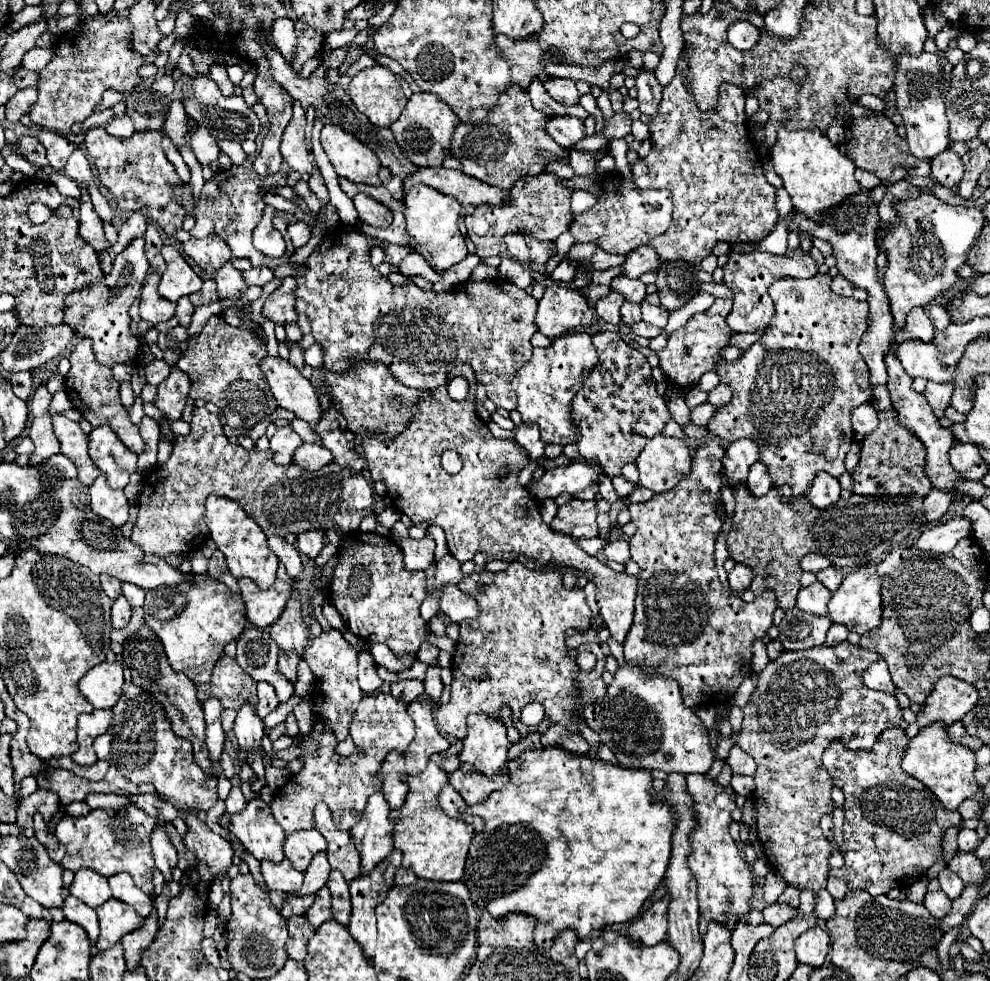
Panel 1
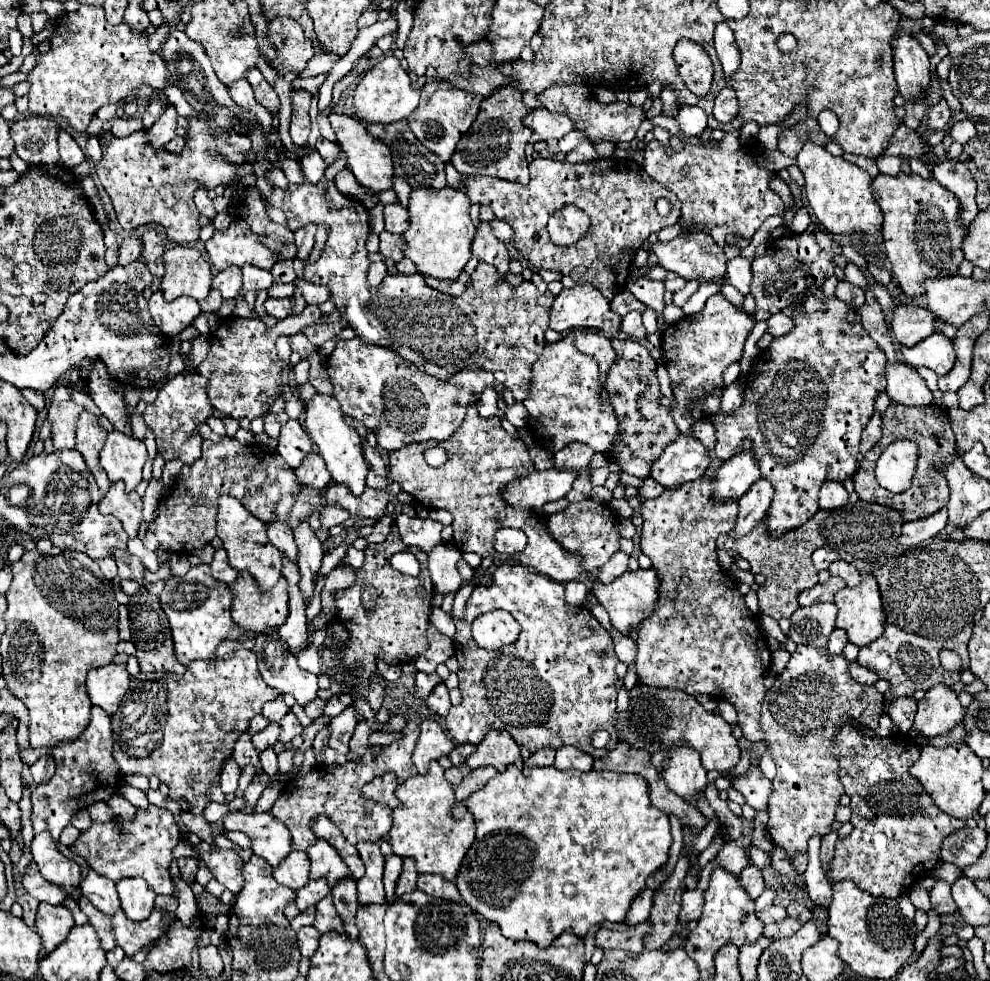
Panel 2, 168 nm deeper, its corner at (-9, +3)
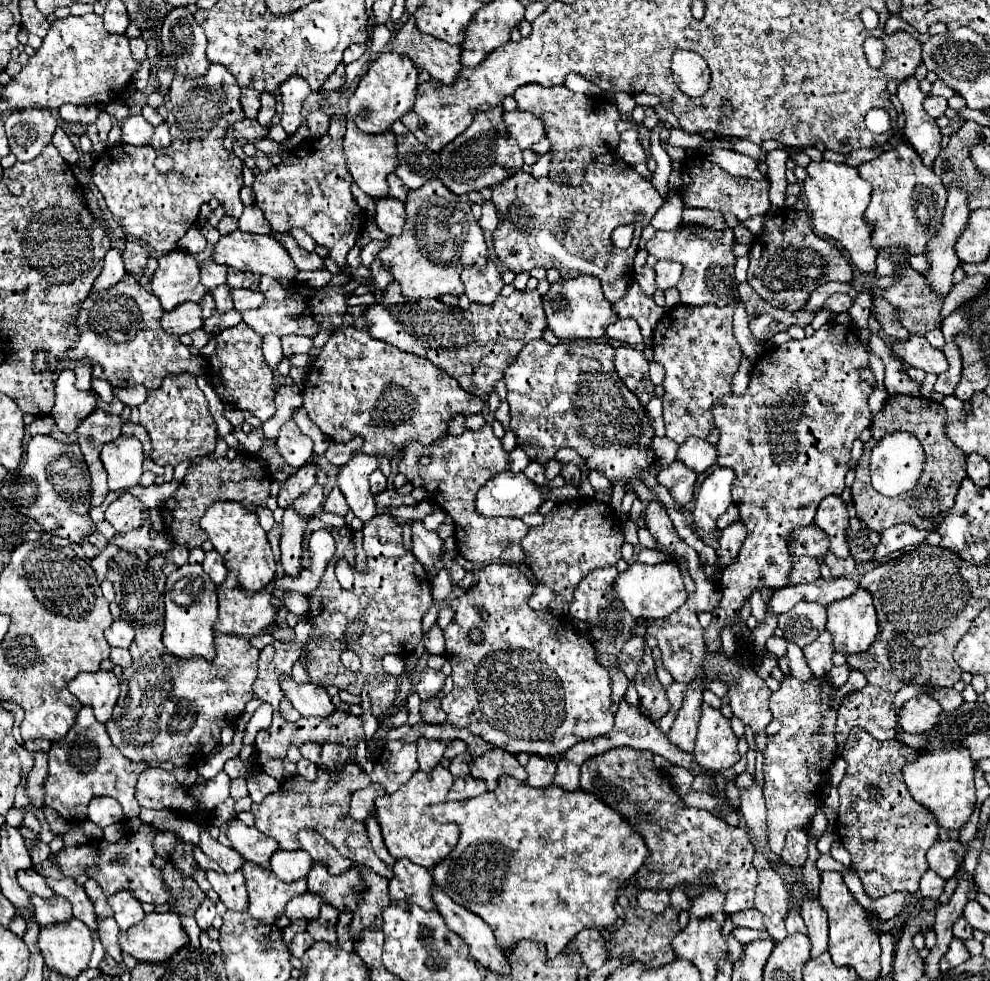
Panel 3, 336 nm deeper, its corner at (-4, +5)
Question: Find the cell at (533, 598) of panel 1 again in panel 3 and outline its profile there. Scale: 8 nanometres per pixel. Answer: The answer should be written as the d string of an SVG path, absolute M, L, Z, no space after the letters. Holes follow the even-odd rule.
M502 562L486 564L476 586L450 602L454 620L446 626L446 660L452 664L454 688L448 698L442 700L446 712L446 724L454 728L468 728L474 736L508 750L510 754L538 754L554 758L582 740L594 740L604 736L614 726L614 714L610 710L610 678L604 666L596 660L594 646L584 640L574 628L570 616L552 614L548 608L532 610L528 598L534 592L534 582L516 566ZM480 610L488 612L488 620L482 620ZM478 628L482 640L474 644L468 634Z

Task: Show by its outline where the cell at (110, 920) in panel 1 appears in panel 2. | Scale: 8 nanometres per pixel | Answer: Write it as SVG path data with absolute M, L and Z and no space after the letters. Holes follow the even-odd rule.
M153 910L151 916L143 922L133 922L123 912L113 916L115 940L127 956L133 956L141 948L153 946L161 936L165 936L165 930L167 926L163 926L163 914L159 910Z

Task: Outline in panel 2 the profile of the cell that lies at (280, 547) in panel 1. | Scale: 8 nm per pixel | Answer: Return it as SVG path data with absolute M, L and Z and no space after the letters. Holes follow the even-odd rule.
M267 524L267 536L281 554L287 554L291 560L297 560L297 544L293 540L293 530L289 528L289 524Z

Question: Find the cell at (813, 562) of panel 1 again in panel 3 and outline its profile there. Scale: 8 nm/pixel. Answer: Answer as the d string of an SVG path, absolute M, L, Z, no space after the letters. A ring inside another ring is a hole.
M826 496L816 512L814 524L820 526L830 536L830 552L838 558L848 558L848 546L844 540L844 528L848 524L846 504L840 496Z

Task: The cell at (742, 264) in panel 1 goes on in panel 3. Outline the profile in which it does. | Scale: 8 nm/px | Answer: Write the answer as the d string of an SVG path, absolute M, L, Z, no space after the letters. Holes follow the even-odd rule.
M780 208L774 214L766 214L764 234L756 236L752 244L748 284L760 294L760 298L776 308L796 312L818 286L832 280L852 280L852 268L842 252L832 242L814 234L810 216L804 210Z

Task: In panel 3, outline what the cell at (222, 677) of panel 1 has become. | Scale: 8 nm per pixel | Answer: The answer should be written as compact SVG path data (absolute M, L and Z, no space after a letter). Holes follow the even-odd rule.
M216 636L216 658L210 662L206 658L190 658L190 660L182 660L182 658L176 658L172 654L160 654L160 652L148 652L140 658L140 662L132 662L132 666L124 668L122 676L120 676L120 698L114 706L114 714L112 718L106 722L106 728L108 728L108 734L112 738L112 742L122 750L124 756L128 756L130 762L162 762L162 760L168 760L172 762L174 766L182 766L182 768L192 768L196 766L198 762L202 762L218 744L220 744L220 732L224 726L234 726L236 718L244 712L244 706L254 698L254 692L252 692L252 684L256 680L256 670L258 670L258 656L260 652L246 640L246 638L232 638L232 636Z

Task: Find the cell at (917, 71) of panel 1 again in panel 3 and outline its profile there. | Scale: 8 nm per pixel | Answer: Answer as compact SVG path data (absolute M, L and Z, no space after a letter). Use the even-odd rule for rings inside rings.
M928 96L928 98L924 100L924 110L926 110L928 116L932 116L932 118L940 118L940 116L944 116L946 108L948 108L948 104L946 104L944 98Z

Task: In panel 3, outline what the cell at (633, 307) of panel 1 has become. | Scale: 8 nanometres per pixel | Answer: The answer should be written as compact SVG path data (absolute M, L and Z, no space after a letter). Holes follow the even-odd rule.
M618 318L612 326L608 326L606 336L614 338L614 340L622 340L622 342L626 342L630 346L636 346L636 344L640 344L644 340L642 334L640 334L638 322L632 320L632 318Z

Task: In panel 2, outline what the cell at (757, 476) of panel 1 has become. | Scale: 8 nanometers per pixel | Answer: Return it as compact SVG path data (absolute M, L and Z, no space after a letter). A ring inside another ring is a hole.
M765 478L757 480L753 488L743 498L739 498L739 516L737 524L731 530L731 538L741 538L749 534L767 516L771 500L773 500L773 486Z

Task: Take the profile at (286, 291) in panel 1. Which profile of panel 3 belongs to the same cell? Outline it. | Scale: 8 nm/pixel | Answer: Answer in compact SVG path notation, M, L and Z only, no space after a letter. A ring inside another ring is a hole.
M238 288L238 290L230 290L232 298L234 298L234 308L238 312L246 312L246 310L258 310L264 304L264 294L260 290L250 290L250 288Z

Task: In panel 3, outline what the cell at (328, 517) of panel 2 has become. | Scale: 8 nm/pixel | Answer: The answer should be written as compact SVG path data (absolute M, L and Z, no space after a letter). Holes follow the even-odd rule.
M334 486L332 492L326 496L326 500L324 500L324 510L326 510L326 512L340 514L340 516L346 516L346 512L348 512L348 504L346 504L344 494L340 494L340 490L338 490L336 486Z

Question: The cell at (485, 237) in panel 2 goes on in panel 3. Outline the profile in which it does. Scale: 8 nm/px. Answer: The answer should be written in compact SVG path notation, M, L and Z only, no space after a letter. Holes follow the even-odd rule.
M486 260L486 266L464 266L462 270L462 282L464 282L464 294L468 296L470 302L480 302L480 304L492 304L496 296L500 294L504 282L502 274L496 266L494 260Z

